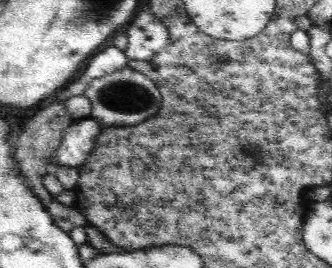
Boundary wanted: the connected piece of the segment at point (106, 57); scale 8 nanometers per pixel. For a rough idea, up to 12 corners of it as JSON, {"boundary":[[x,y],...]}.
{"boundary":[[116,46],[99,52],[83,76],[56,101],[84,96],[95,78],[103,78],[128,66],[127,55]]}

